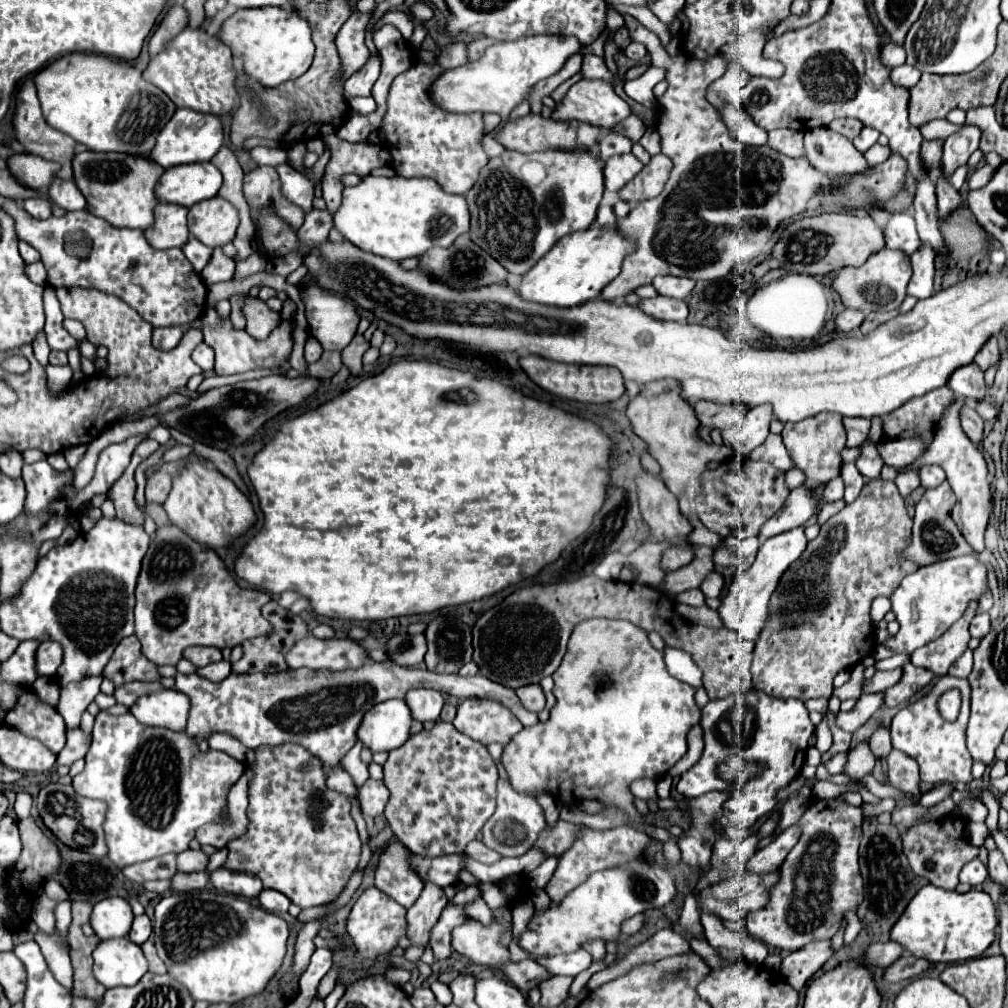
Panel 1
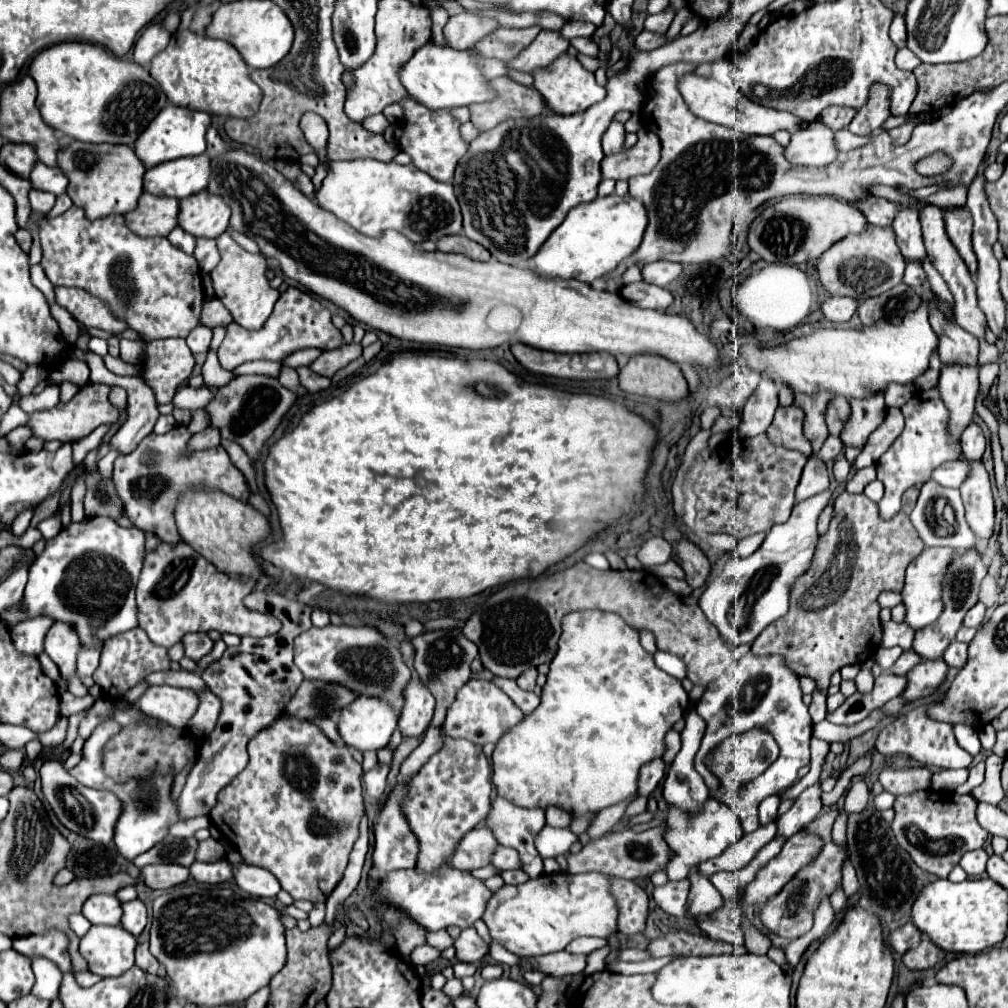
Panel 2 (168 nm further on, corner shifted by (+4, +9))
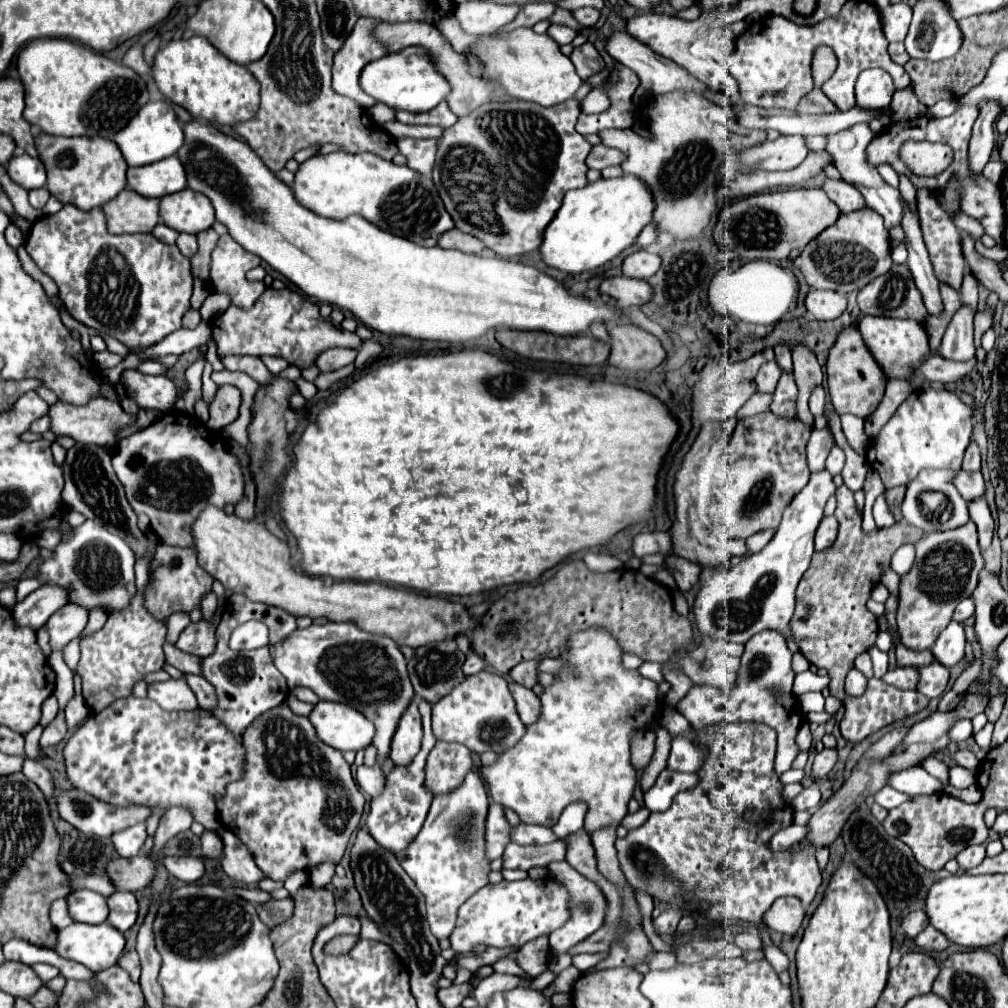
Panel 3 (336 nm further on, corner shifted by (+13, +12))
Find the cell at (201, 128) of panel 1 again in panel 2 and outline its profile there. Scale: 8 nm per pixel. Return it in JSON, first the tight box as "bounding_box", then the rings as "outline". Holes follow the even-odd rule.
{"bounding_box":[135,104,211,168],"outline":[[[167,104],[165,110],[161,110],[161,114],[157,114],[157,118],[153,118],[153,122],[149,124],[149,130],[145,130],[145,134],[141,134],[141,138],[137,138],[135,154],[145,162],[147,168],[153,168],[165,160],[203,154],[207,148],[205,134],[209,130],[209,126],[211,126],[211,116],[207,112]]]}

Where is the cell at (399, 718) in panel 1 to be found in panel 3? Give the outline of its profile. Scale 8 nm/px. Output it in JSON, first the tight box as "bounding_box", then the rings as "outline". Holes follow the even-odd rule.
{"bounding_box":[308,701,374,751],"outline":[[[318,701],[308,719],[316,729],[316,735],[338,751],[364,749],[374,737],[372,723],[344,703]]]}

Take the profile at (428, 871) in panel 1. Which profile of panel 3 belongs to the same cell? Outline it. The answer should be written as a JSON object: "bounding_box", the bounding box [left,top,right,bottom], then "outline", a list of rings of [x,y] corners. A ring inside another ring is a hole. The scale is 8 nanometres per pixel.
{"bounding_box":[486,803,512,859],"outline":[[[490,803],[488,819],[486,819],[486,855],[490,859],[498,859],[504,853],[504,847],[510,843],[508,835],[512,825],[506,821],[504,807],[500,803]]]}

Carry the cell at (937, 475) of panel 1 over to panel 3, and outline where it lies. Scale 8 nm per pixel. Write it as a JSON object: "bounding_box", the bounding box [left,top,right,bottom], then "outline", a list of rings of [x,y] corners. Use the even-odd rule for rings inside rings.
{"bounding_box":[954,471,986,503],"outline":[[[960,471],[958,477],[954,479],[954,485],[958,487],[958,491],[960,491],[960,495],[964,497],[966,503],[984,497],[984,491],[986,491],[984,477],[982,477],[980,473],[966,473],[966,471]]]}

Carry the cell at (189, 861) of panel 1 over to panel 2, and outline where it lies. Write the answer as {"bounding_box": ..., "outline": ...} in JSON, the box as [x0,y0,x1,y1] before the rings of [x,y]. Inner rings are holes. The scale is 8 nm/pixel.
{"bounding_box":[195,838,225,862],"outline":[[[215,838],[199,842],[195,860],[199,860],[199,862],[215,862],[215,860],[221,860],[221,858],[225,858],[225,850]]]}

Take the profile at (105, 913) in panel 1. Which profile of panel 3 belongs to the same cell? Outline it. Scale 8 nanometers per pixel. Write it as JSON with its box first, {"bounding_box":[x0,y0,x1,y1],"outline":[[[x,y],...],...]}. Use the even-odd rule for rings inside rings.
{"bounding_box":[68,889,108,923],"outline":[[[82,889],[82,891],[74,891],[68,895],[68,915],[74,921],[80,923],[104,923],[108,917],[108,905],[106,899],[100,893]]]}

